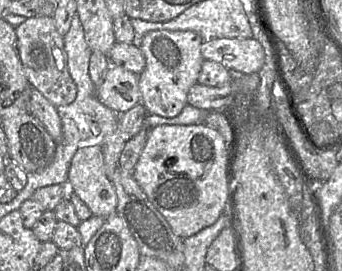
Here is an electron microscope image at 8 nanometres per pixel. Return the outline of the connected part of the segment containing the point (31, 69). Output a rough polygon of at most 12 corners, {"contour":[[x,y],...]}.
{"contour":[[52,16],[16,27],[25,75],[56,108],[75,101]]}

